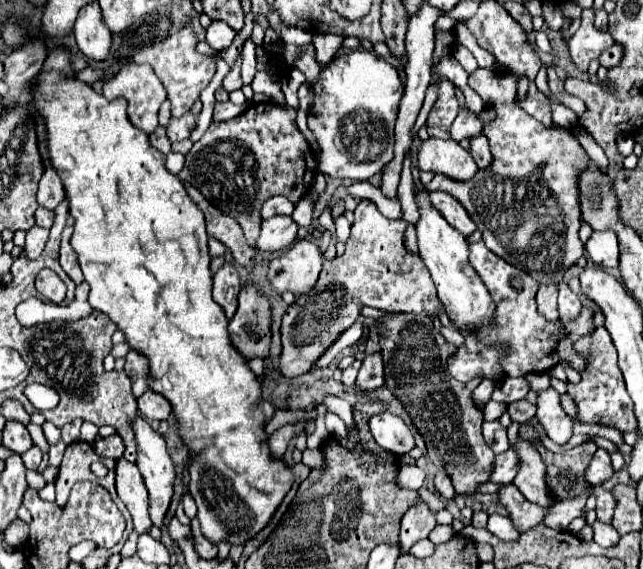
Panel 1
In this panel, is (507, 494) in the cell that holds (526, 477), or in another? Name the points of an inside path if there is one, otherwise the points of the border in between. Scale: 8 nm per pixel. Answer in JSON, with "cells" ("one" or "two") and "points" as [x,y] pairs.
{"cells":"two","points":[[512,483],[527,500],[546,508]]}

